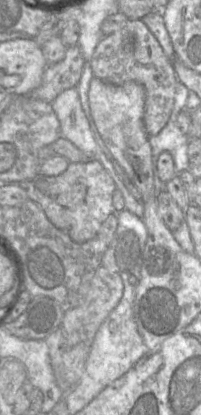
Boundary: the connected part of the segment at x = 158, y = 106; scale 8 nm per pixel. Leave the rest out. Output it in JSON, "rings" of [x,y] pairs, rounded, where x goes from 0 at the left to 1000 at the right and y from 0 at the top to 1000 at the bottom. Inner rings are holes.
{"rings":[[[642,46],[582,75],[517,87],[478,111],[448,145],[458,176],[527,200],[602,205],[642,195],[701,202],[726,222],[711,292],[746,328],[781,325],[836,296],[871,241],[876,212],[891,198],[856,145],[836,140],[776,89],[701,46]]]}

